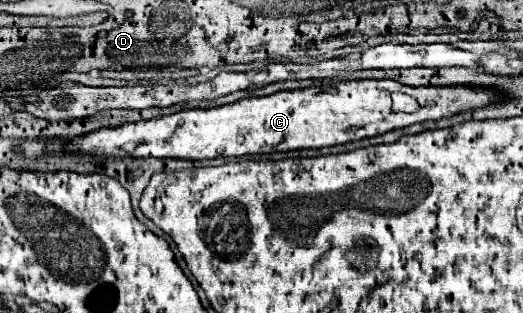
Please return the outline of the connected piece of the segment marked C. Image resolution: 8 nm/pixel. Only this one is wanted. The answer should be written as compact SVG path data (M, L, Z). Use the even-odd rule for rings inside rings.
M359 80L359 82L341 82L335 86L309 86L301 90L279 90L269 96L259 98L243 98L233 104L207 108L207 110L179 110L169 116L159 116L151 120L139 120L139 122L127 122L115 128L99 128L89 134L77 136L73 140L63 138L25 138L19 142L17 150L33 160L43 160L47 156L65 158L65 156L77 156L77 158L183 158L183 160L209 160L209 158L221 158L221 156L249 156L249 154L271 154L271 152L291 152L301 148L325 148L325 146L337 146L347 144L363 138L381 136L385 132L405 128L411 124L423 124L429 120L441 120L451 118L455 114L461 114L465 110L477 110L491 104L505 102L507 96L501 94L495 88L483 88L483 86L405 86L395 80ZM393 92L409 94L419 102L417 112L395 112L393 110Z

